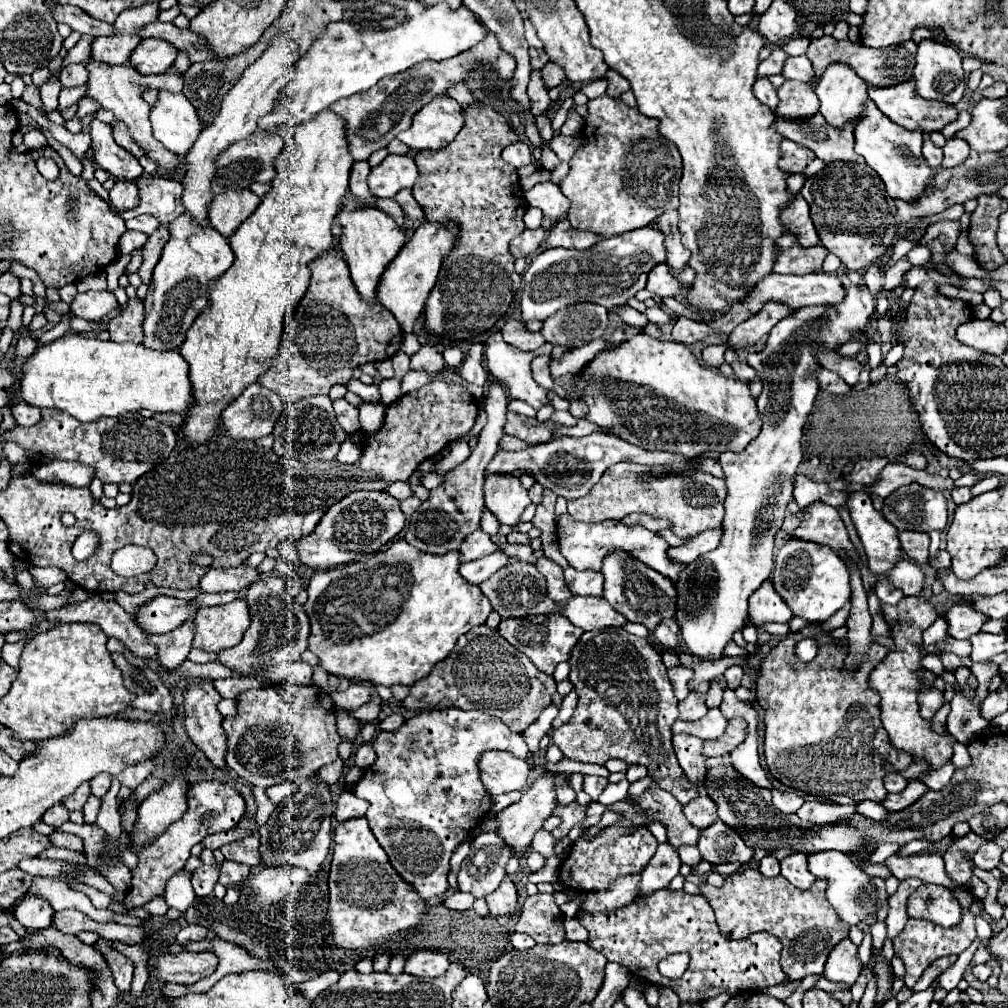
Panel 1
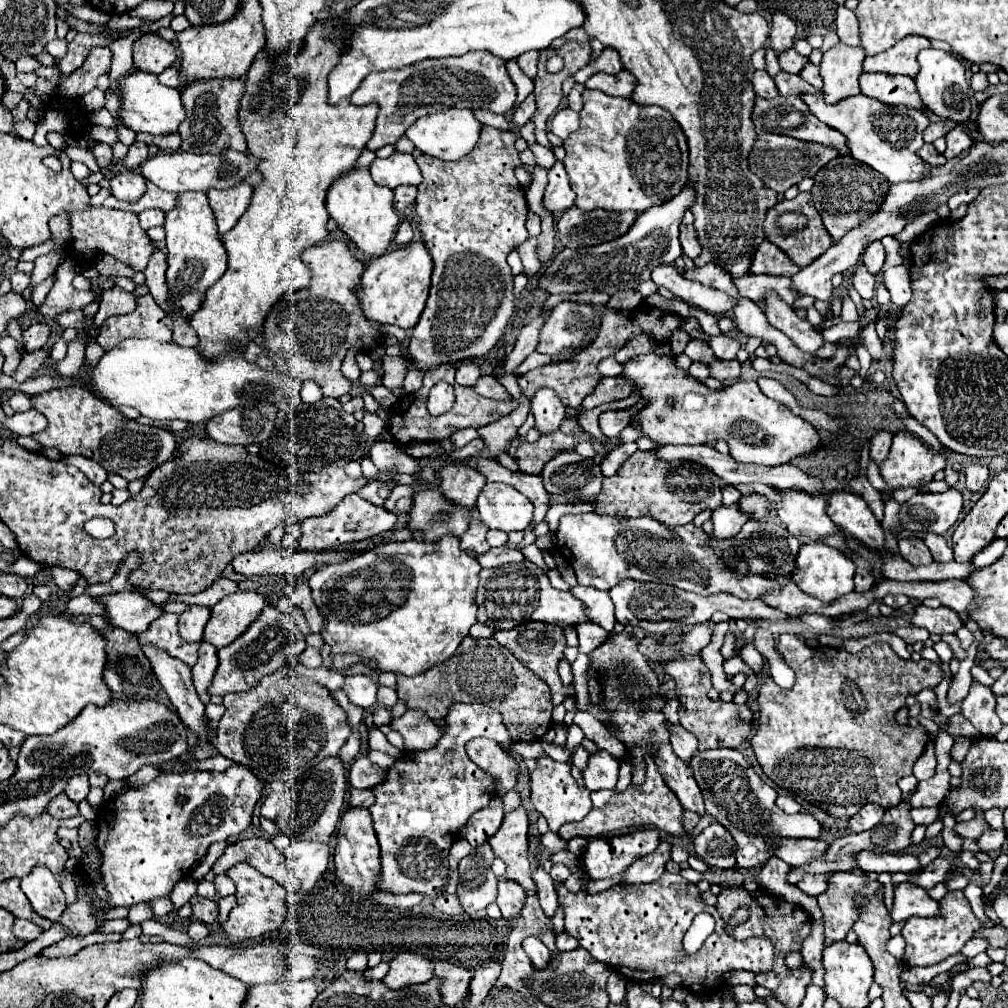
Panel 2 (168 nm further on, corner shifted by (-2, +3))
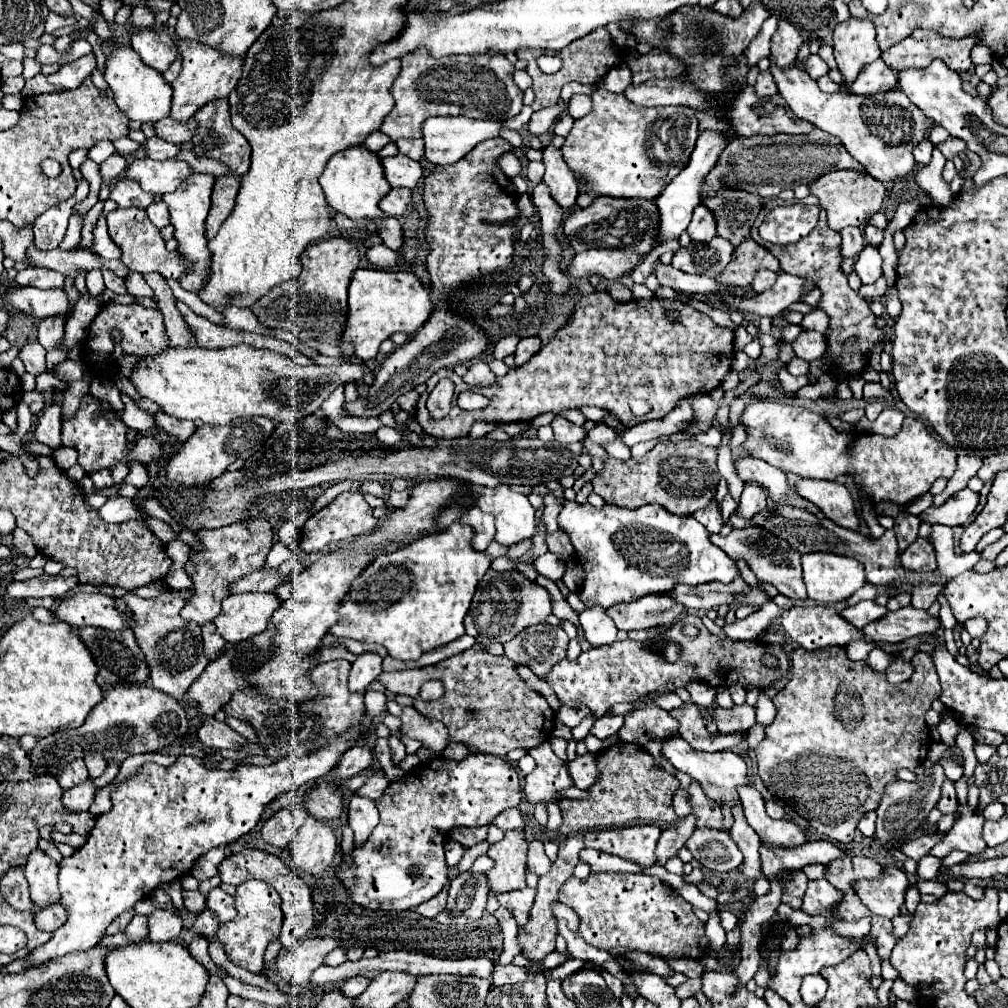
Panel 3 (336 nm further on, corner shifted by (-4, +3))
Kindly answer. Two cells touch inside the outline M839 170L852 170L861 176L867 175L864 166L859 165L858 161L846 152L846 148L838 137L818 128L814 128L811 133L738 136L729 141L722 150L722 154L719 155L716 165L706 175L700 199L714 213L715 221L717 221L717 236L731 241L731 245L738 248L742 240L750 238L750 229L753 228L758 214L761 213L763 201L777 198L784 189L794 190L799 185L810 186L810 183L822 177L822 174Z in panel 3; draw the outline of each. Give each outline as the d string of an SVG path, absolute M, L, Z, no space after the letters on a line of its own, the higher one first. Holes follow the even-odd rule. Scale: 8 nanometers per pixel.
M814 128L811 133L738 136L729 141L718 162L706 175L700 199L712 198L724 188L752 193L762 201L777 198L784 189L794 190L799 185L809 185L831 171L852 170L867 175L864 166L842 145L838 137Z
M724 188L720 194L703 199L714 213L717 221L717 236L731 241L738 248L742 240L750 238L750 229L761 213L763 201L752 193Z

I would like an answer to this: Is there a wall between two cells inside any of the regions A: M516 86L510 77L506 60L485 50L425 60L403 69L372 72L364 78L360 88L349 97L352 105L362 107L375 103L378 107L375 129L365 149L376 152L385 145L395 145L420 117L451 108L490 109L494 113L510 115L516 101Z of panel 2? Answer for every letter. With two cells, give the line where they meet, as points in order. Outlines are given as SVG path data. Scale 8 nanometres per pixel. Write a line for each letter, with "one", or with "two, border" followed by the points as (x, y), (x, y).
A: one

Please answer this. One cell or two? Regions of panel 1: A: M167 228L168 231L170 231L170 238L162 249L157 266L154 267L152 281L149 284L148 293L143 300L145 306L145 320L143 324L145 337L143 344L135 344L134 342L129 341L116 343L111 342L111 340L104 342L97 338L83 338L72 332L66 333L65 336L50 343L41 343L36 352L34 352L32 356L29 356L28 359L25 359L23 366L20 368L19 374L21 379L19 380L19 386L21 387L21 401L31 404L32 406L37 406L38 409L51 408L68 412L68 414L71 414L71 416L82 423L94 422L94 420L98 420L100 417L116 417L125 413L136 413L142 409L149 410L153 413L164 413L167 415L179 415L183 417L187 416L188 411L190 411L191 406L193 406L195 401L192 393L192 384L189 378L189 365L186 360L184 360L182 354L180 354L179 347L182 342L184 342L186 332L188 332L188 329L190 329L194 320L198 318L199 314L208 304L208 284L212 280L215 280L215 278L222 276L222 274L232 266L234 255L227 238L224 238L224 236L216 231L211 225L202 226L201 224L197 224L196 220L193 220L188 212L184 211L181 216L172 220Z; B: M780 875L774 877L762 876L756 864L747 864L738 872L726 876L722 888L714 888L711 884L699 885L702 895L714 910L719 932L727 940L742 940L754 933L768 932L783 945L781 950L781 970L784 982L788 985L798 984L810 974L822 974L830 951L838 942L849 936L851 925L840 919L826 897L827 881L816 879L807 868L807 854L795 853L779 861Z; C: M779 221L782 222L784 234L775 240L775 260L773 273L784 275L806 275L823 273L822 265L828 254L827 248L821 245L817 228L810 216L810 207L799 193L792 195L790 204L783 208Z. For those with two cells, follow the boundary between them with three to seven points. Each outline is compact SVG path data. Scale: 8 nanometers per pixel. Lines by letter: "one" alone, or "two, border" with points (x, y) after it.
A: two, border (142, 345), (156, 349), (178, 349)
B: two, border (780, 875), (783, 875), (795, 887), (802, 890), (809, 888), (817, 879)
C: two, border (784, 230), (792, 234), (803, 247), (820, 245)

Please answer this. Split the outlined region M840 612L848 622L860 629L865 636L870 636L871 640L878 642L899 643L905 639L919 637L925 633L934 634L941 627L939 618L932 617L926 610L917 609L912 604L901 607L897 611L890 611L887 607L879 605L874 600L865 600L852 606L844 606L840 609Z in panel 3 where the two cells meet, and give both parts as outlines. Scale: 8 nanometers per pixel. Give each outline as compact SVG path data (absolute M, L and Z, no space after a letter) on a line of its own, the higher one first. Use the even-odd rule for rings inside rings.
M874 600L861 601L858 604L844 606L840 609L841 615L860 630L869 623L878 620L879 617L883 617L887 611L889 611L887 607L879 605Z
M908 604L897 611L887 611L883 617L869 623L861 631L865 636L870 636L871 640L899 643L925 633L934 634L939 627L939 618Z

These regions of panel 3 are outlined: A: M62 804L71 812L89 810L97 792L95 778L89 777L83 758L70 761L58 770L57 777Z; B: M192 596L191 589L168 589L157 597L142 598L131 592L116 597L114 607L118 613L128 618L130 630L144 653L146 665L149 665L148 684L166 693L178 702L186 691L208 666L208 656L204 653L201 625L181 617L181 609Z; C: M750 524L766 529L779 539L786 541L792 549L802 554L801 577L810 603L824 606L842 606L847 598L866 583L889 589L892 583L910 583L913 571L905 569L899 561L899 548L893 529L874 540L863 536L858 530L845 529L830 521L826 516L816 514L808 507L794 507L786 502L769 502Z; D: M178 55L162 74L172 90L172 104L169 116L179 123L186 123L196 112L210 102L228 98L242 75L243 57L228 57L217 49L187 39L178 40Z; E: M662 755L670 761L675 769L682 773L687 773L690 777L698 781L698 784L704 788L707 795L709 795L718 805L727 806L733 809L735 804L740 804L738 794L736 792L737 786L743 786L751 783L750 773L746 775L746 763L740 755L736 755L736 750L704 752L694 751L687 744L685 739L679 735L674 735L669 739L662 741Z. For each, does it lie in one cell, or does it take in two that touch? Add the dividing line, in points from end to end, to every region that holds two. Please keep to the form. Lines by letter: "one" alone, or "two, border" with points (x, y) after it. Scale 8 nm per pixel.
A: two, border (88, 778), (74, 785), (61, 791)
B: one
C: two, border (802, 555), (808, 552), (819, 551), (849, 556), (856, 559), (862, 566), (867, 581)
D: two, border (178, 54), (182, 61), (181, 68), (178, 75), (169, 84)
E: one

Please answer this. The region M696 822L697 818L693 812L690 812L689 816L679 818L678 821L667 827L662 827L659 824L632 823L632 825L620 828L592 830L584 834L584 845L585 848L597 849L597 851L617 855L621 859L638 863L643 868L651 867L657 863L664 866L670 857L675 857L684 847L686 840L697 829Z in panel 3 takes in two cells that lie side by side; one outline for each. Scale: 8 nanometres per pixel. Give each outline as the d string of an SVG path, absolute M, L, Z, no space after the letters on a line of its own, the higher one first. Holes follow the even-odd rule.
M690 812L689 816L679 818L673 824L663 827L660 840L657 843L657 849L655 849L655 856L657 856L658 864L666 864L666 861L670 860L670 857L675 857L677 853L684 847L686 840L688 840L696 826L697 818L693 812Z
M632 823L606 830L592 830L584 834L585 848L617 855L643 868L658 863L655 856L663 827L659 824Z

